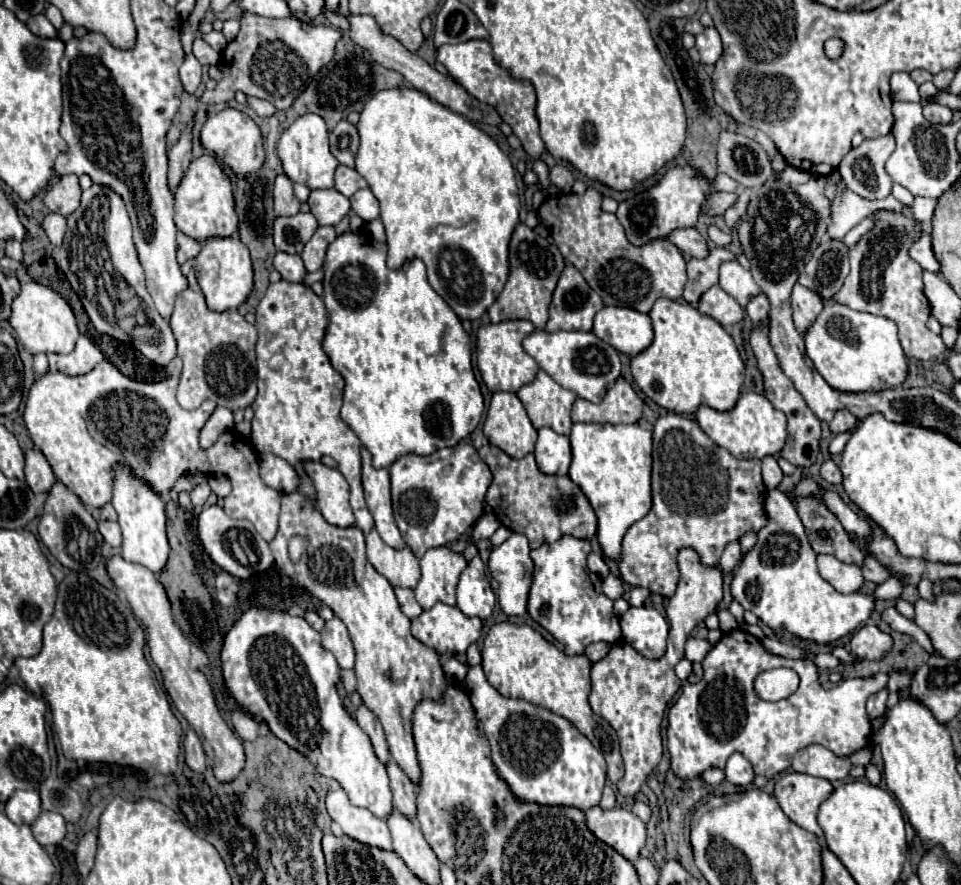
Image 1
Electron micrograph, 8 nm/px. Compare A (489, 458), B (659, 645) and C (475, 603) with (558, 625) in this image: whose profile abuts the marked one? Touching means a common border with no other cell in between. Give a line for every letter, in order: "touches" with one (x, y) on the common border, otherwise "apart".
A: touches (560, 538)
B: touches (620, 628)
C: apart

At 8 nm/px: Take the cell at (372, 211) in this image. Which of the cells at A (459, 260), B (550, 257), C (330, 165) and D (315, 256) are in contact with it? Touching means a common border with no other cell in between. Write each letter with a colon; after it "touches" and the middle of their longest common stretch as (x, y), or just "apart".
A: touches (376, 199)
B: apart
C: apart
D: apart

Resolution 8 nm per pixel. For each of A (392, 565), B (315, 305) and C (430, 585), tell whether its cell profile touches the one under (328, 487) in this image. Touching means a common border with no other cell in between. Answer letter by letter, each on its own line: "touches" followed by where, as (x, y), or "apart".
A: apart
B: touches (348, 494)
C: apart

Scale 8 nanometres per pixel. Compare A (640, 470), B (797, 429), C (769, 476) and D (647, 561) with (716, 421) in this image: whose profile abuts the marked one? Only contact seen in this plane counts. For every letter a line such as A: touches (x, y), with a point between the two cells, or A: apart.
A: apart
B: touches (785, 416)
C: touches (769, 455)
D: touches (722, 446)

